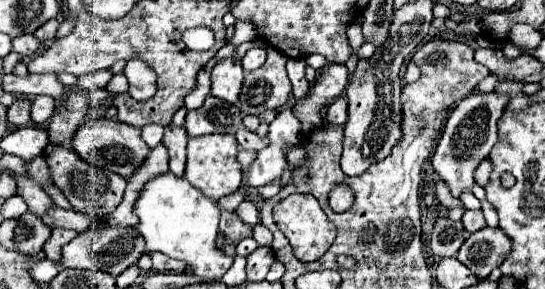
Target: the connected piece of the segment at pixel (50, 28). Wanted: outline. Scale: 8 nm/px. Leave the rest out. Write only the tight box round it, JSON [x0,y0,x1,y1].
[33,19,59,41]

